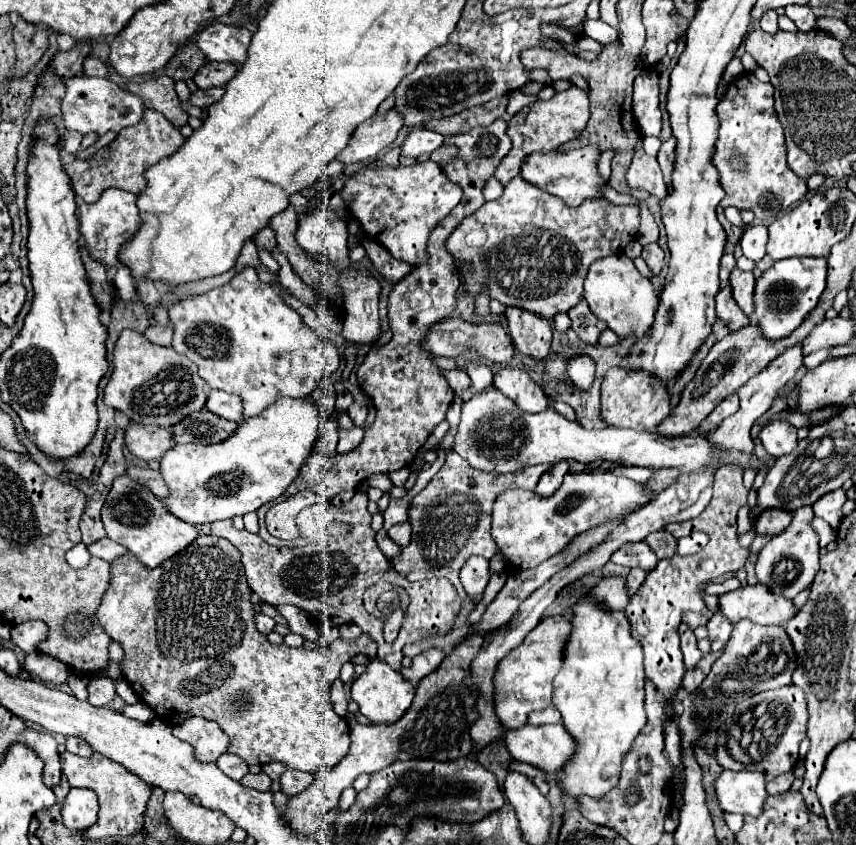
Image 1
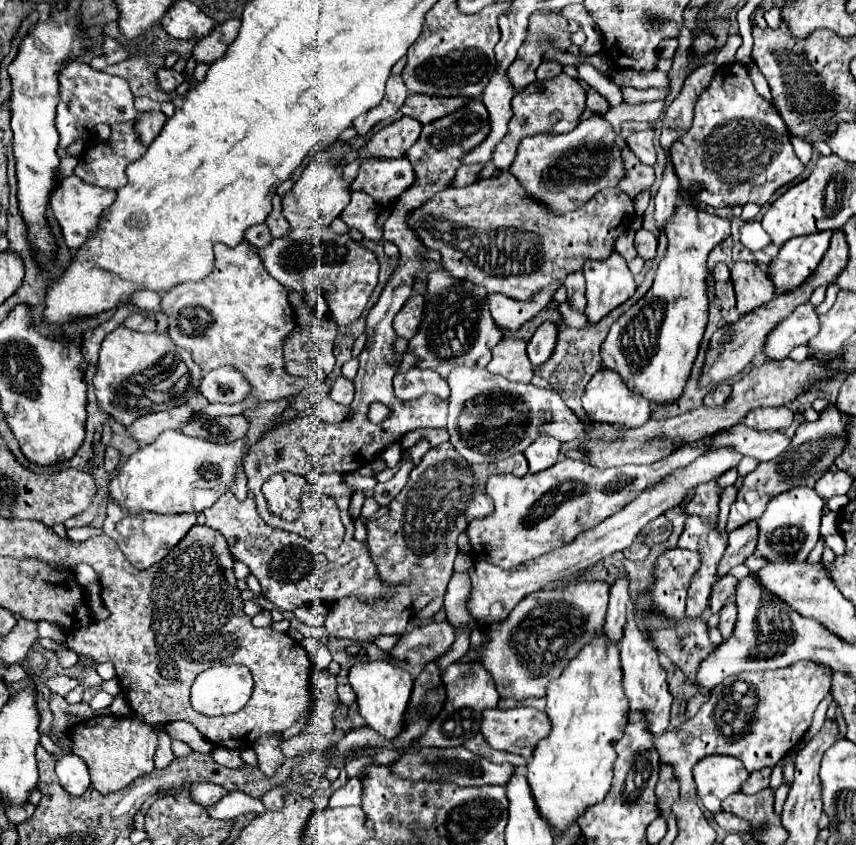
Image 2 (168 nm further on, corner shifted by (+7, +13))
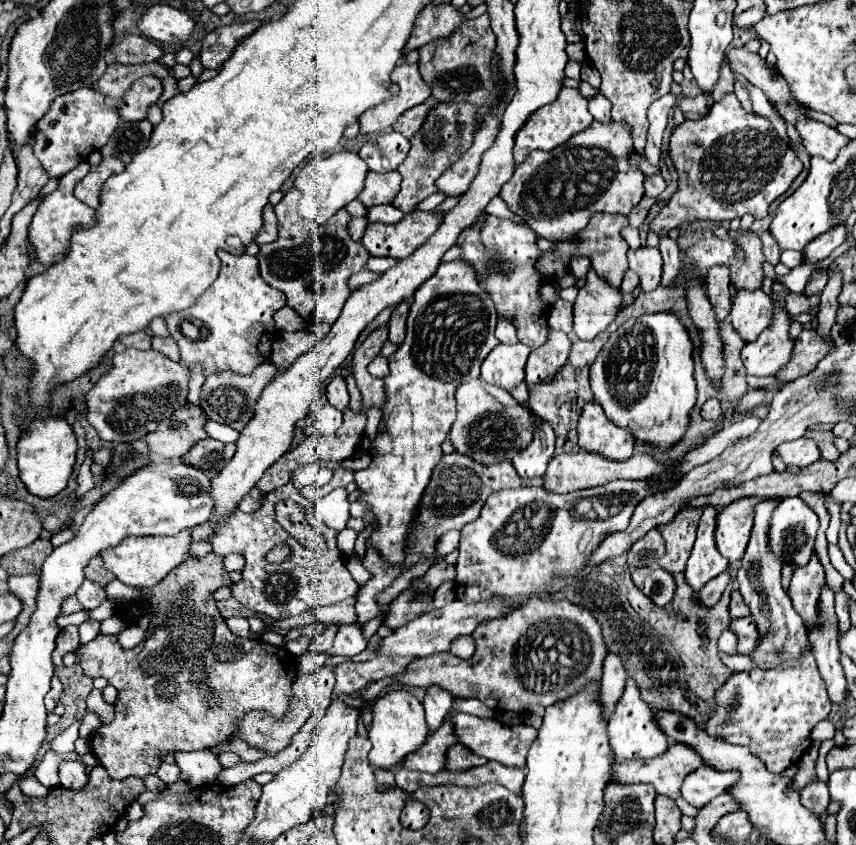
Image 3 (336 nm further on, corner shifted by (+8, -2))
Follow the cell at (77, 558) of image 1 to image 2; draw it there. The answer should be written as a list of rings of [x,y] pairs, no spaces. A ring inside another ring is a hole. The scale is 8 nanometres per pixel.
[[[79,564],[79,566],[75,568],[75,574],[77,574],[77,578],[79,578],[79,584],[83,584],[83,588],[87,588],[87,586],[93,584],[93,582],[97,582],[95,570],[87,564]]]

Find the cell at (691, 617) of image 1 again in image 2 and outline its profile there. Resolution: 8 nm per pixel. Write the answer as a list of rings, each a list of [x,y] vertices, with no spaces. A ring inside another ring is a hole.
[[[727,574],[723,578],[719,578],[711,590],[711,598],[709,598],[709,610],[713,614],[719,614],[719,610],[723,608],[723,604],[735,596],[735,586],[737,586],[737,578]]]

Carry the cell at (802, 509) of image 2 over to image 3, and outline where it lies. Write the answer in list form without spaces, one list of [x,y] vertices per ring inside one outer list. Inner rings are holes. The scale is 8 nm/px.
[[[784,497],[776,505],[776,511],[772,513],[772,523],[768,529],[768,547],[772,547],[774,555],[782,555],[784,563],[794,567],[804,567],[804,563],[808,563],[808,559],[814,553],[818,527],[820,527],[820,521],[816,513],[800,497]]]

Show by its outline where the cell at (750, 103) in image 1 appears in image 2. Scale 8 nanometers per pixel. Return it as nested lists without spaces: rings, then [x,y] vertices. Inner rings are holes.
[[[743,64],[717,68],[711,84],[697,98],[693,112],[695,116],[691,128],[671,146],[671,164],[679,178],[681,194],[693,194],[699,202],[713,208],[743,206],[747,202],[765,206],[781,186],[793,182],[803,172],[803,164],[793,152],[785,122],[781,120],[777,108],[757,94]]]

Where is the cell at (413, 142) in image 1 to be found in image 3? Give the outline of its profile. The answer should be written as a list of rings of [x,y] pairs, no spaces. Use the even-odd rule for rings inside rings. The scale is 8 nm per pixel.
[[[392,131],[372,137],[358,155],[366,161],[370,171],[394,171],[406,159],[408,147],[410,141],[404,135]]]

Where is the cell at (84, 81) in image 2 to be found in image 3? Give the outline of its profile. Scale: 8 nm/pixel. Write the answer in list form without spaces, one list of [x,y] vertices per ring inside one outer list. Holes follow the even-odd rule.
[[[92,87],[60,95],[58,99],[54,99],[50,111],[38,123],[34,155],[38,157],[38,161],[50,177],[62,177],[68,171],[72,171],[78,163],[86,161],[92,151],[104,147],[104,143],[108,143],[108,139],[116,131],[118,123],[118,109],[106,105],[104,95],[94,91]]]

